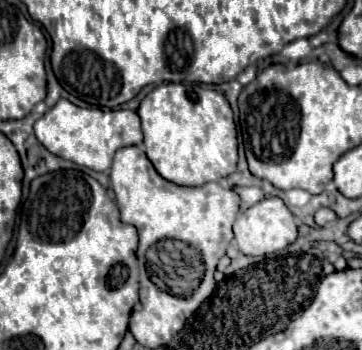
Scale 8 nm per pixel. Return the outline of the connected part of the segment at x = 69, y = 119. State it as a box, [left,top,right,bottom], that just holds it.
[35,100,144,172]

